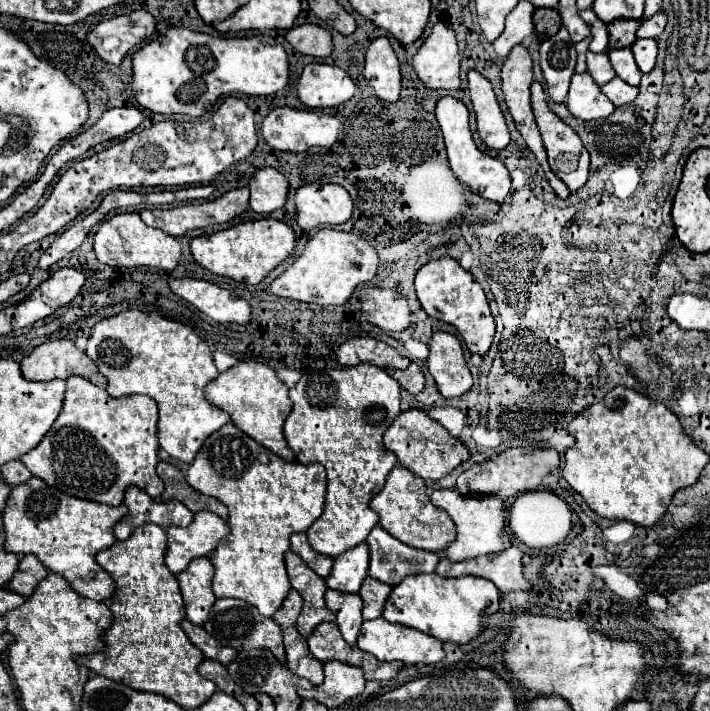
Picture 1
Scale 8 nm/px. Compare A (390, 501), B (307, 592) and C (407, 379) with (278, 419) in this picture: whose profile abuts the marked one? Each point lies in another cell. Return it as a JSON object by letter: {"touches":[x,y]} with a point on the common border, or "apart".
{"A":"apart","B":"apart","C":"apart"}

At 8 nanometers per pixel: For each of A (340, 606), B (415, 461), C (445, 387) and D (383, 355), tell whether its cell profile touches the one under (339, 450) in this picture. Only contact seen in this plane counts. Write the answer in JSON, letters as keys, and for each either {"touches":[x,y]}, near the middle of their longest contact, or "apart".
{"A":"apart","B":{"touches":[383,442]},"C":"apart","D":{"touches":[365,361]}}

